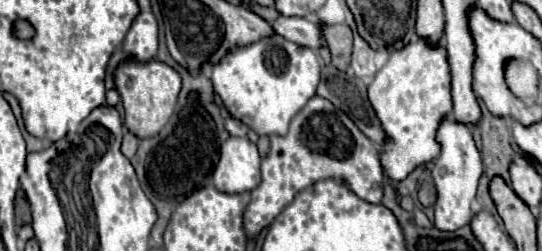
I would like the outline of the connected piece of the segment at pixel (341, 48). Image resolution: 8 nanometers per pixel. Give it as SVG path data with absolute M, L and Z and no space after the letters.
M322 24L320 32L332 52L332 64L346 72L352 54L352 28L348 24Z

